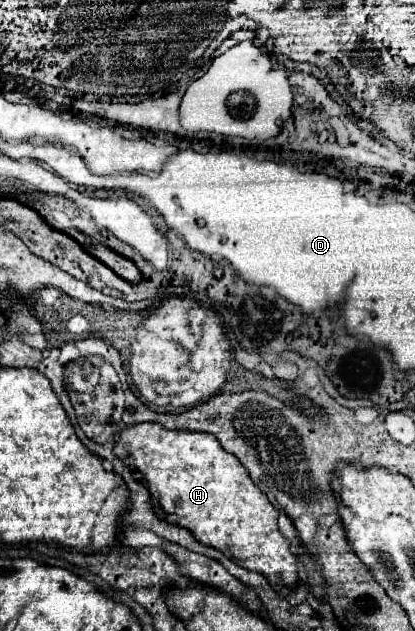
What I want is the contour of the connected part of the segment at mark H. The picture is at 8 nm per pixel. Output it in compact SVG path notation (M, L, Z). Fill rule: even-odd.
M139 423L133 427L123 427L119 441L115 445L115 455L129 467L143 473L147 487L153 495L155 509L169 515L167 521L181 525L199 539L203 545L211 545L223 551L229 559L237 561L245 569L265 575L269 585L287 585L297 583L297 559L289 551L289 541L277 529L277 509L269 499L255 487L247 469L239 459L227 453L219 441L209 433L189 433L189 431L171 431L159 423Z

